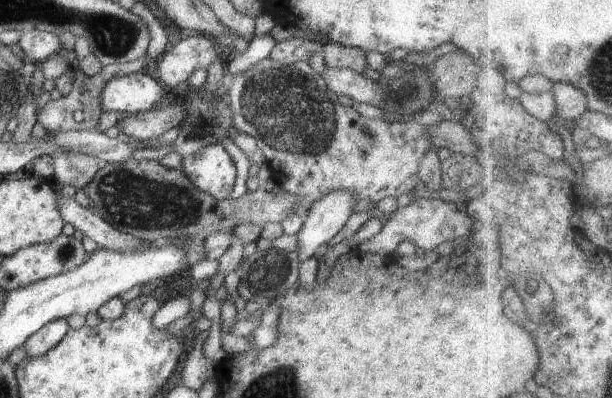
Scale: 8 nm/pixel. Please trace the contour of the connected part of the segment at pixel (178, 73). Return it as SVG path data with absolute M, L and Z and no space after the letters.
M200 33L183 38L157 60L158 81L168 90L189 80L196 69L207 70L222 50L213 44L212 38Z

